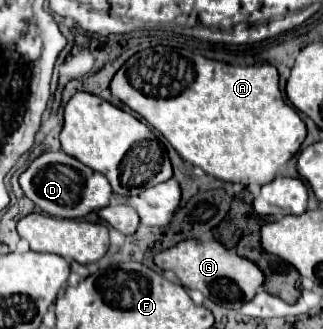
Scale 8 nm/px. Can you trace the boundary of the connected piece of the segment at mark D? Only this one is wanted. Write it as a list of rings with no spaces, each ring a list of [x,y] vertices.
[[[45,151],[37,159],[31,161],[27,171],[21,173],[19,185],[23,193],[47,215],[59,217],[59,219],[79,219],[85,217],[91,211],[99,211],[109,205],[111,201],[111,185],[109,181],[77,161],[75,157],[63,153],[63,151]]]

